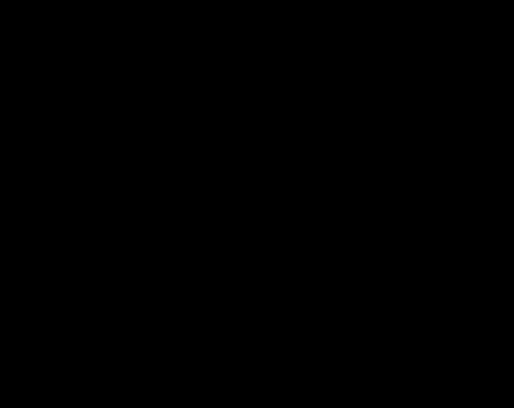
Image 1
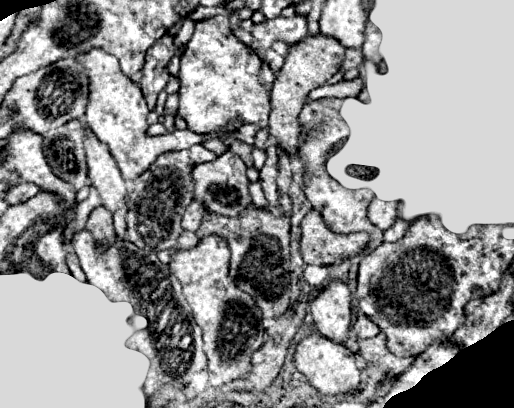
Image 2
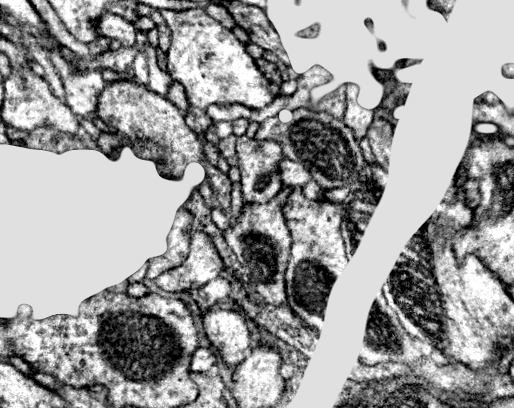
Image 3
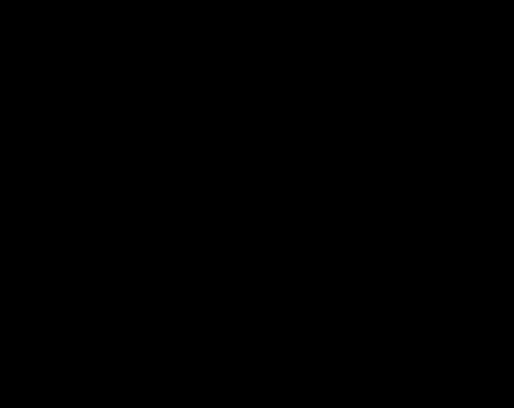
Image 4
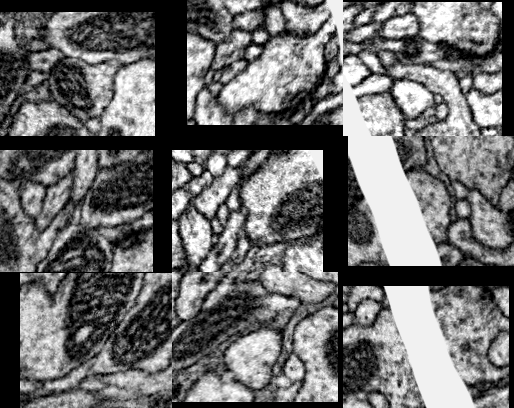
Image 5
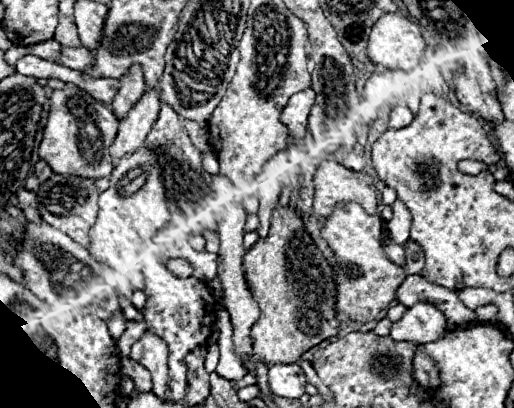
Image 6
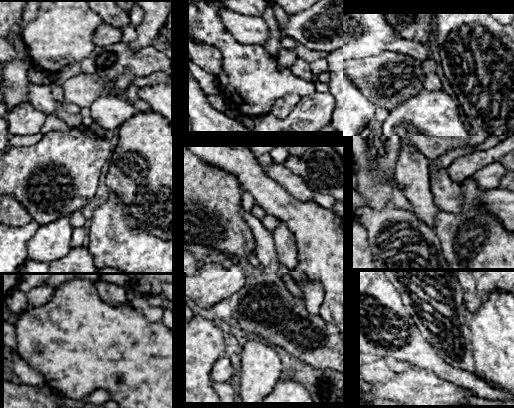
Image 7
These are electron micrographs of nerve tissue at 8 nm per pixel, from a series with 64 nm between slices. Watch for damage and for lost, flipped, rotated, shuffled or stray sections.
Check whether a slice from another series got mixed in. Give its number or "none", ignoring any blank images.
none

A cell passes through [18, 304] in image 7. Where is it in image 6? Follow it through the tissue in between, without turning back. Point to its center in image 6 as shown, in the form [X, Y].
[489, 313]

